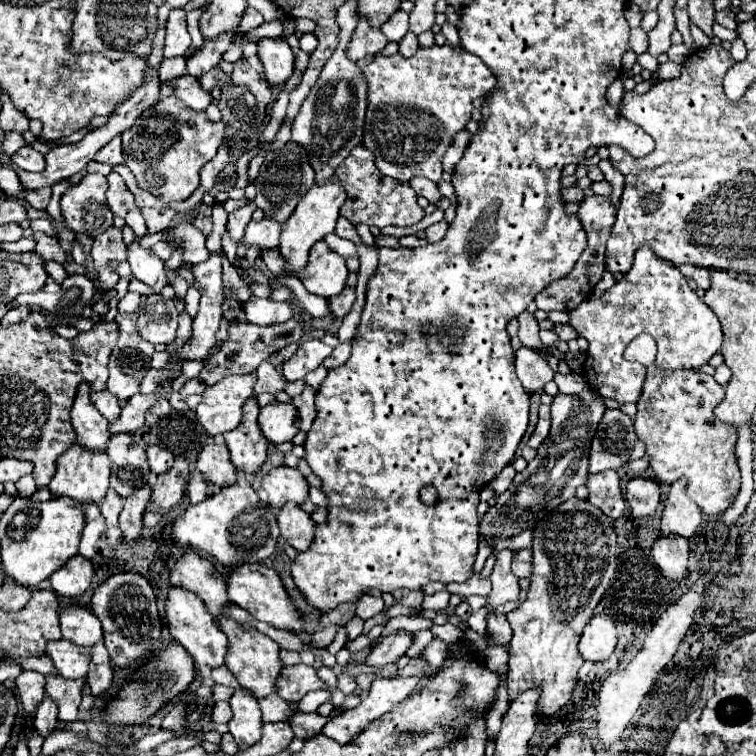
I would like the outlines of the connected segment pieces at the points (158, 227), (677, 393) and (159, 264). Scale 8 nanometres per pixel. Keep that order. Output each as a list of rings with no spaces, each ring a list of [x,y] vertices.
[[[143,208],[141,214],[143,214],[145,222],[147,222],[149,234],[157,234],[157,232],[165,232],[171,226],[171,220],[175,216],[175,210],[173,208],[163,208],[163,210]]]
[[[639,334],[624,351],[624,358],[629,361],[638,361],[647,368],[647,382],[643,386],[643,392],[637,400],[637,416],[635,422],[635,434],[639,440],[645,442],[647,456],[649,456],[649,470],[653,472],[653,478],[661,484],[671,484],[679,478],[687,478],[689,484],[689,498],[709,516],[717,517],[723,510],[727,510],[741,486],[739,480],[739,466],[735,462],[735,442],[737,442],[737,430],[733,426],[723,424],[713,416],[713,408],[725,398],[725,390],[721,384],[715,382],[713,376],[707,376],[703,372],[695,370],[661,370],[655,366],[657,346],[655,340],[649,334]]]
[[[135,238],[135,242],[129,246],[127,256],[129,256],[133,276],[141,280],[143,284],[147,284],[149,288],[153,288],[155,294],[159,294],[167,286],[165,272],[163,272],[163,260],[153,256],[149,250],[143,250],[139,246],[139,238]]]

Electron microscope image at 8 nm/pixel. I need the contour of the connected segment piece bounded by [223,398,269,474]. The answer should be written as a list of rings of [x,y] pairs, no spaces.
[[[249,398],[249,402],[245,402],[245,410],[243,410],[243,418],[241,424],[231,430],[225,432],[225,442],[227,448],[231,452],[231,462],[237,470],[243,472],[259,472],[261,466],[267,460],[267,446],[269,440],[263,436],[259,422],[259,406],[255,398]]]

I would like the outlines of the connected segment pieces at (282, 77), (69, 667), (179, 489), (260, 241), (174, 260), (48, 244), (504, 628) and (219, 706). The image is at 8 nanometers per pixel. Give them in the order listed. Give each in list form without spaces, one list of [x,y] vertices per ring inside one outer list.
[[[265,38],[257,44],[259,58],[265,66],[265,76],[271,86],[283,86],[295,70],[295,54],[285,38]]]
[[[55,640],[47,644],[47,656],[53,660],[53,666],[63,678],[83,678],[89,670],[91,652],[87,648],[75,646],[67,640]]]
[[[175,456],[173,466],[165,472],[159,474],[153,486],[153,496],[151,502],[155,502],[159,508],[169,510],[181,502],[185,496],[185,488],[189,482],[189,462],[183,456]]]
[[[263,218],[261,222],[249,222],[249,226],[245,228],[245,236],[243,236],[243,244],[247,248],[257,246],[261,252],[263,250],[275,250],[277,242],[279,242],[279,234],[281,234],[281,224],[277,224],[275,220]]]
[[[165,240],[165,242],[169,242],[173,246],[173,254],[171,254],[171,258],[165,264],[169,268],[179,268],[183,264],[183,246],[179,242],[171,242],[171,240]]]
[[[35,232],[33,238],[35,238],[35,252],[41,254],[43,260],[53,260],[59,264],[67,262],[67,254],[61,250],[57,238],[47,236],[45,232]]]
[[[489,612],[487,614],[487,634],[499,644],[499,646],[507,646],[509,638],[511,638],[511,626],[507,622],[507,616],[501,612]]]
[[[227,701],[215,702],[211,720],[213,722],[223,722],[223,724],[227,724],[229,718],[231,718],[231,708],[229,708],[229,703]]]

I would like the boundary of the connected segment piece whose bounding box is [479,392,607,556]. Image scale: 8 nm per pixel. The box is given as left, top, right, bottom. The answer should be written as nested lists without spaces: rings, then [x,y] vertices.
[[[557,394],[551,404],[551,432],[549,438],[539,446],[537,458],[527,464],[527,468],[515,476],[511,488],[497,498],[497,504],[479,522],[479,534],[483,540],[491,542],[493,556],[497,550],[519,552],[529,548],[533,542],[533,530],[537,520],[547,512],[575,496],[575,488],[585,484],[589,468],[589,442],[597,430],[597,424],[605,412],[601,398],[583,402],[577,396]]]

